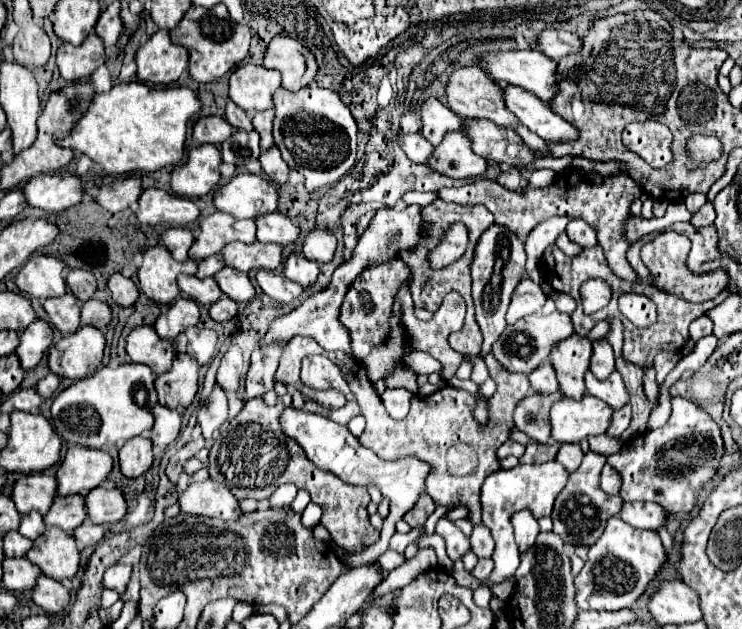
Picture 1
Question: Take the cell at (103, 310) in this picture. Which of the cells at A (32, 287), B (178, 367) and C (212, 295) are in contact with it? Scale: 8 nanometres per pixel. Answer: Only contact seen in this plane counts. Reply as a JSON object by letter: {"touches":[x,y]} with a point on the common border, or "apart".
{"A":"apart","B":"apart","C":"apart"}

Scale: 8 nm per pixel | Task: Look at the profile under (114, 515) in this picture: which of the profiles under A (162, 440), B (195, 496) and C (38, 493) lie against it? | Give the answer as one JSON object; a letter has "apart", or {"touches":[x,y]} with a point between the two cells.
{"A":"apart","B":"apart","C":"apart"}

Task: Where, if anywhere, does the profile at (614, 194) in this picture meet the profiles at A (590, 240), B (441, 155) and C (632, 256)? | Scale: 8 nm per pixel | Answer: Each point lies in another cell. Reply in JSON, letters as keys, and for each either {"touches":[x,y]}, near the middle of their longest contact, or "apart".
{"A":{"touches":[589,225]},"B":{"touches":[474,177]},"C":{"touches":[630,265]}}

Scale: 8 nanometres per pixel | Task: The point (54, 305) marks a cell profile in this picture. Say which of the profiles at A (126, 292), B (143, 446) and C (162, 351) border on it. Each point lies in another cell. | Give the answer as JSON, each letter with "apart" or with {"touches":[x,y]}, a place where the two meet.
{"A":"apart","B":"apart","C":"apart"}

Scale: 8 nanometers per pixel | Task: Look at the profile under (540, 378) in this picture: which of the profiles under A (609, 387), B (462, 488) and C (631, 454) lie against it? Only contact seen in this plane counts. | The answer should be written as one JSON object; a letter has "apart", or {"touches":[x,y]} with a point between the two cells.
{"A":"apart","B":{"touches":[529,382]},"C":"apart"}

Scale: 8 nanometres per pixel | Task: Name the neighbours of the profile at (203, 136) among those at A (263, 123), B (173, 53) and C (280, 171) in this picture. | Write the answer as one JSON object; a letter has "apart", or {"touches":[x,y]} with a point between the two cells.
{"A":"apart","B":"apart","C":"apart"}

